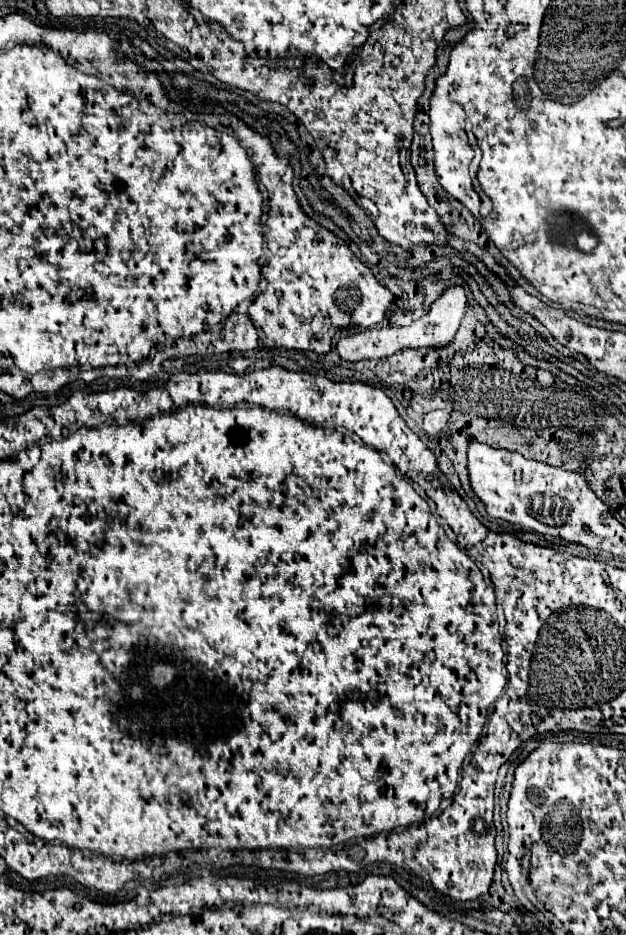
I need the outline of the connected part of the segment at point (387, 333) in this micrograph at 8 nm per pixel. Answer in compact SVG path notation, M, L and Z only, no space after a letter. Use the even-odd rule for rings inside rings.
M461 286L457 288L449 288L441 294L441 298L437 298L431 306L431 310L415 320L409 326L399 326L399 328L377 328L377 330L365 330L347 338L341 338L337 344L337 352L343 360L347 362L357 362L357 360L377 360L377 358L387 358L399 350L405 348L445 348L453 336L457 334L457 328L461 324L461 318L465 316L465 306L467 306L467 298L465 298L465 290Z

